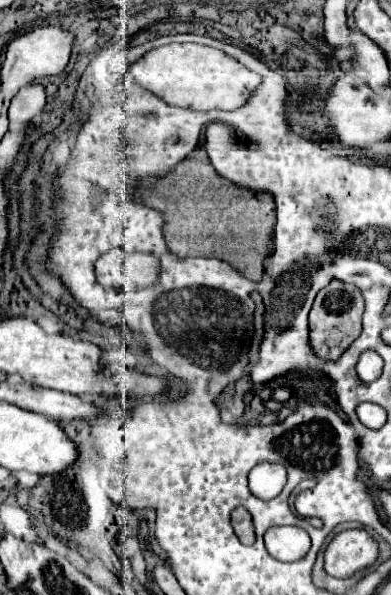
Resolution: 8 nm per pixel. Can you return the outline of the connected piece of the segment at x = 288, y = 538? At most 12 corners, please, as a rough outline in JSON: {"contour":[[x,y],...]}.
{"contour":[[271,527],[265,547],[283,563],[299,561],[311,547],[301,527]]}

